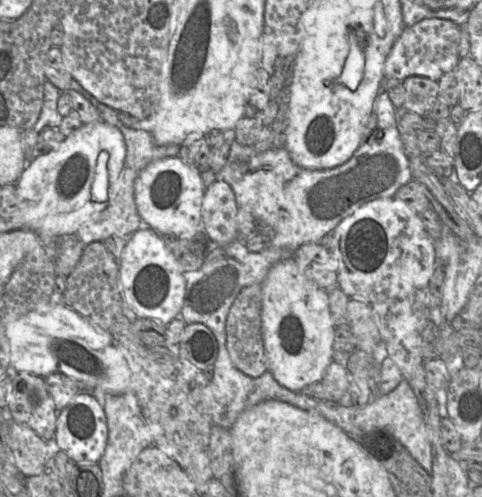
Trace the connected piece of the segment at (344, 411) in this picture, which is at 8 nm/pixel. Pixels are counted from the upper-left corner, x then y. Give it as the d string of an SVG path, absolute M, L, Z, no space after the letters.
M406 380L385 395L375 396L363 407L343 406L338 403L316 399L319 406L313 406L311 412L317 412L330 422L337 425L361 445L363 436L374 431L391 435L401 443L419 465L431 476L432 446L429 440L424 414L417 398Z

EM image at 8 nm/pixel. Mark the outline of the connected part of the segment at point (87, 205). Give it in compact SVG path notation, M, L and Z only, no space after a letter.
M105 122L83 124L55 148L29 160L16 182L24 224L39 237L75 236L82 224L109 206L124 167L126 144L122 132Z

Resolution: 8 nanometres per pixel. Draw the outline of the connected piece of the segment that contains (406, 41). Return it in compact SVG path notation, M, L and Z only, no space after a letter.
M427 18L406 26L385 61L382 89L387 89L388 79L403 81L410 76L422 76L439 81L445 73L455 70L460 59L460 34L458 24L442 18Z

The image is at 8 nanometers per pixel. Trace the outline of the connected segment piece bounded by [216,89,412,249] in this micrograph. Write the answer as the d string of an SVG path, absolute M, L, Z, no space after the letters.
M382 89L375 98L373 104L373 112L376 113L378 118L378 126L373 132L372 136L355 151L353 156L345 163L330 169L311 170L303 168L297 165L291 158L285 147L283 148L271 148L264 152L255 150L252 146L245 146L239 144L233 140L231 142L229 157L224 167L216 173L217 180L223 180L227 182L233 189L236 201L239 209L244 209L250 212L257 221L262 221L274 230L274 237L270 241L270 246L278 247L280 249L297 249L306 243L320 243L320 240L330 231L333 231L335 227L346 217L353 214L361 205L379 198L387 198L395 195L396 191L406 183L412 180L412 174L409 164L409 158L405 152L404 145L397 126L397 109L393 105L388 92L384 92Z

